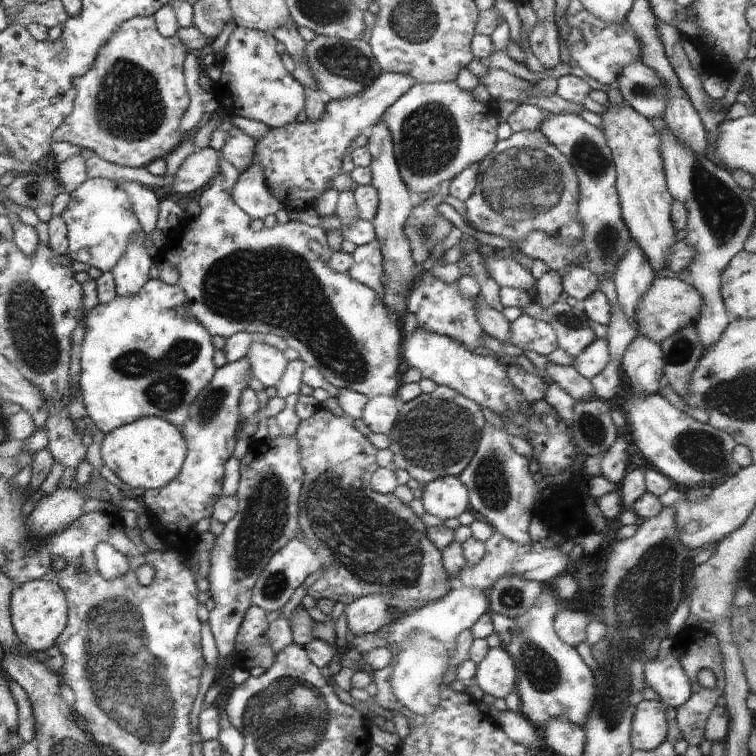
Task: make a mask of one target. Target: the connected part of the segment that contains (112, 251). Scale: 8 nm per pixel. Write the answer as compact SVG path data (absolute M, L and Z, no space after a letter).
M102 177L86 179L72 191L68 206L61 216L66 222L68 256L86 266L94 266L102 272L111 272L114 264L126 252L130 236L134 232L143 231L126 192L116 184L115 180Z

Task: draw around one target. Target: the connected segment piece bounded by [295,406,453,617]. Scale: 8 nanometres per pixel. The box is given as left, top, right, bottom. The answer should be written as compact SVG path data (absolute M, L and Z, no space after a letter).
M319 406L306 420L301 420L295 432L300 442L300 466L304 479L298 503L298 522L308 539L319 542L332 552L327 570L307 588L312 598L330 598L340 602L340 596L380 596L394 606L398 617L415 612L416 606L423 607L432 601L442 599L453 588L453 582L442 566L442 553L428 540L427 527L413 511L394 493L384 494L370 490L368 482L380 468L376 453L378 448L365 435L354 428L354 419L346 414L336 416L327 408Z

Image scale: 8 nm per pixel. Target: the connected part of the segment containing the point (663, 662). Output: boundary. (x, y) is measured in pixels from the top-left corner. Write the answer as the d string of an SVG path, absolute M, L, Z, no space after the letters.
M673 636L660 642L656 658L646 662L644 666L644 682L646 687L652 688L660 696L666 707L677 709L688 702L692 685L676 656L675 641Z

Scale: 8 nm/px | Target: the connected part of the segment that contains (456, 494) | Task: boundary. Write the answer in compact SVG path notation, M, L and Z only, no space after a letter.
M440 477L424 486L421 497L425 512L442 520L459 517L469 508L469 492L459 477Z

